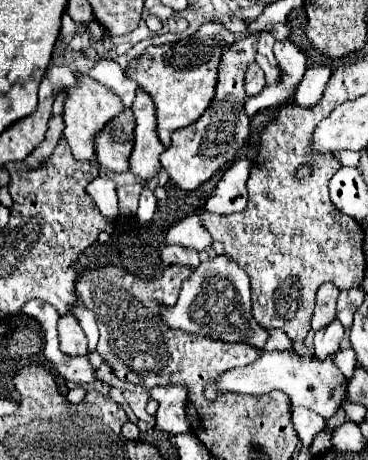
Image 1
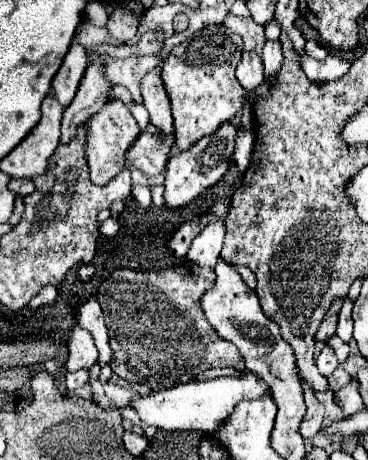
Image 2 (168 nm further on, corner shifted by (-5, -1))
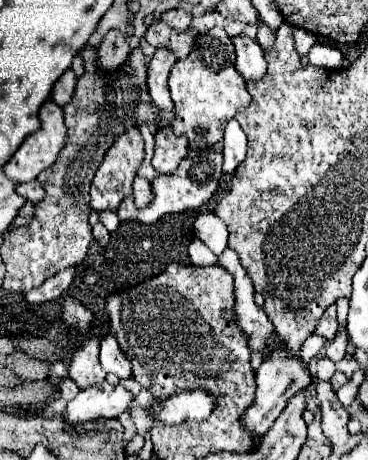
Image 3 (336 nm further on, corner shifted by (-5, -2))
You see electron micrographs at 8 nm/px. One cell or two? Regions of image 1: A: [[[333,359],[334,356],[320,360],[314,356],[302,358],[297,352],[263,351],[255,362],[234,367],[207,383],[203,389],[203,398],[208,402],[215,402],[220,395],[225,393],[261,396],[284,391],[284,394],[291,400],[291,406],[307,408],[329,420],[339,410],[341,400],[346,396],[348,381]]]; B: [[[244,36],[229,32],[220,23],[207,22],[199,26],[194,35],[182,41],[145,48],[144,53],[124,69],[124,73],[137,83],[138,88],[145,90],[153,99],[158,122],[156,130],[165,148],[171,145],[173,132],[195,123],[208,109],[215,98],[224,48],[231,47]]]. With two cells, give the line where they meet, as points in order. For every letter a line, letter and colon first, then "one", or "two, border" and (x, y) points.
A: one
B: one

